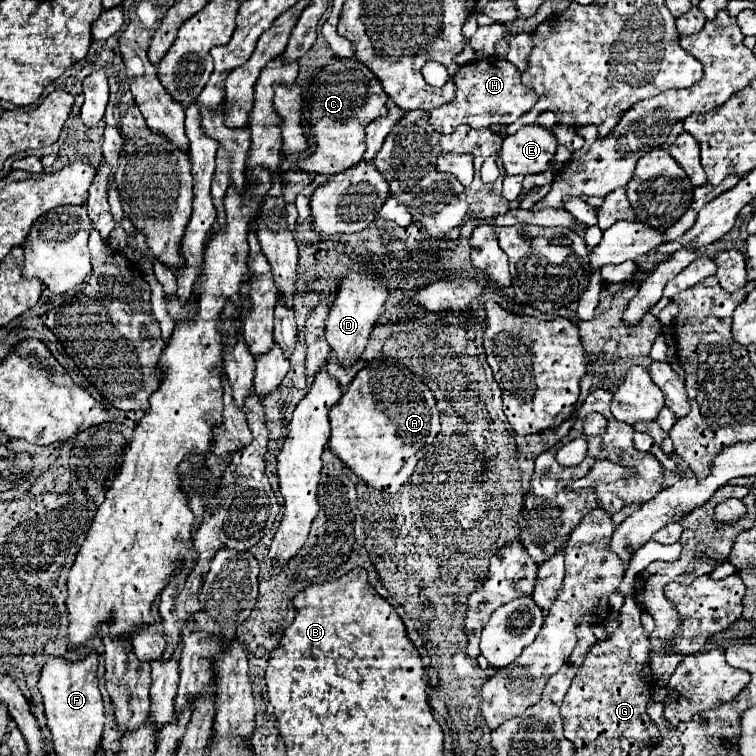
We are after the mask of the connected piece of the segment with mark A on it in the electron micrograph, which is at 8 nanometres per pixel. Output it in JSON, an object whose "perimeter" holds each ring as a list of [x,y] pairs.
{"perimeter":[[[382,357],[370,361],[368,367],[358,371],[354,381],[348,385],[348,391],[330,409],[330,425],[330,451],[338,455],[370,487],[396,493],[414,473],[424,447],[430,445],[432,439],[440,433],[440,411],[432,391],[412,371],[408,371],[396,359]]]}

